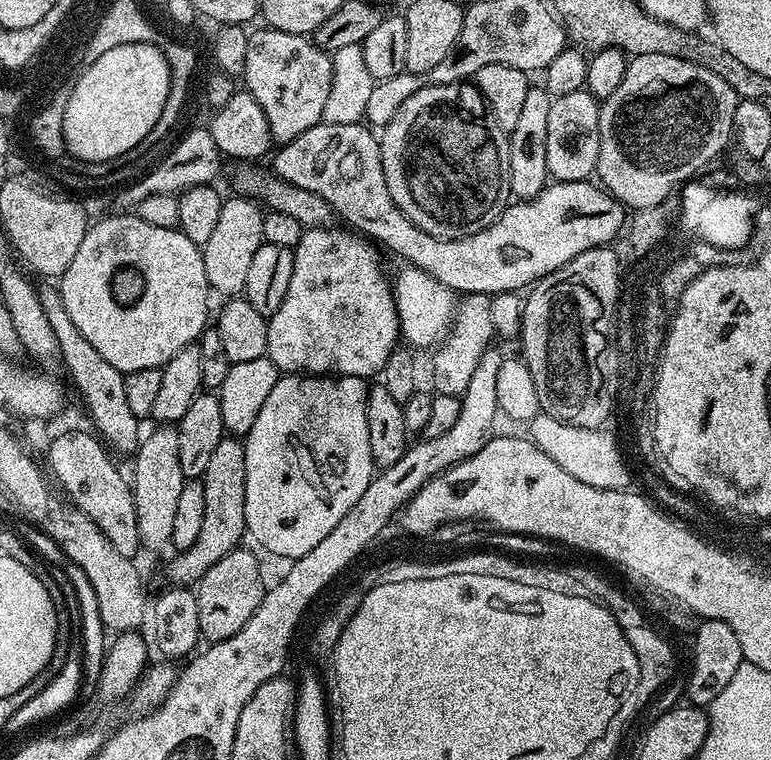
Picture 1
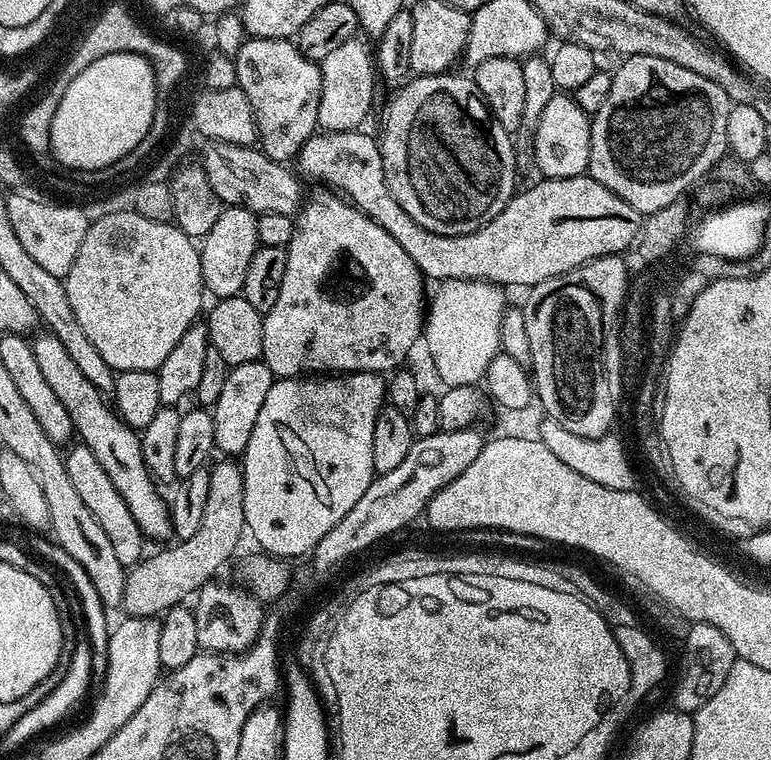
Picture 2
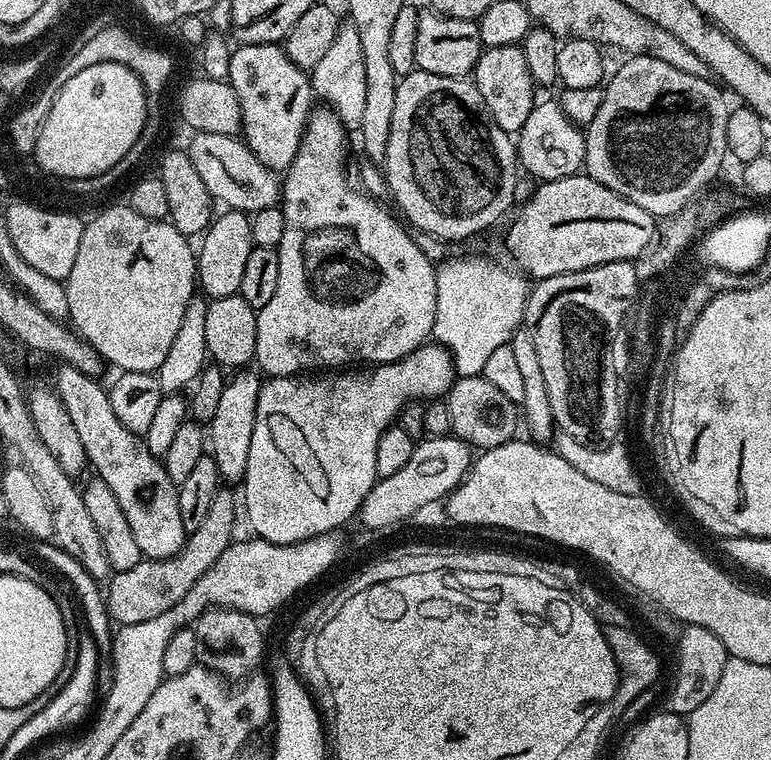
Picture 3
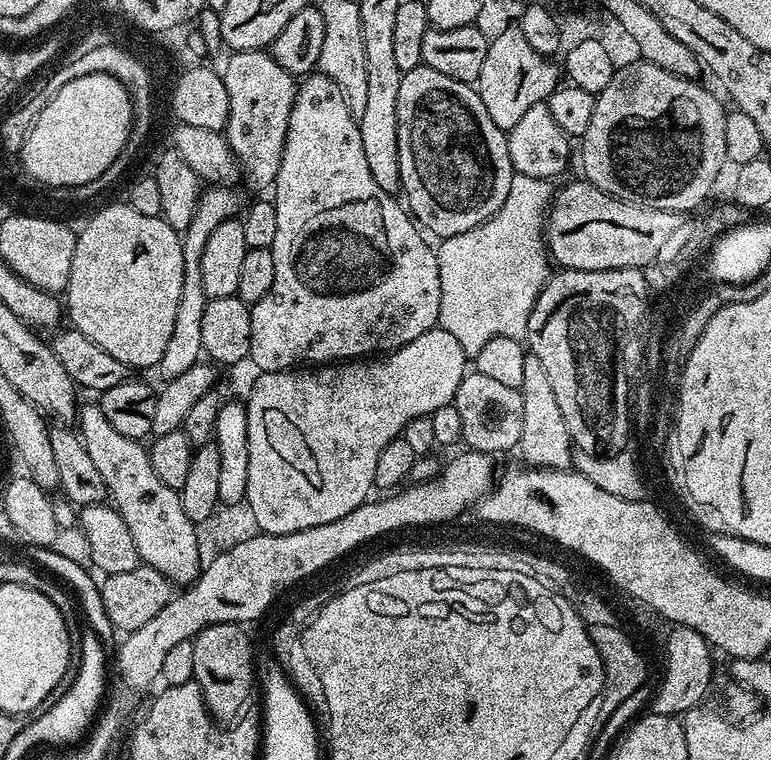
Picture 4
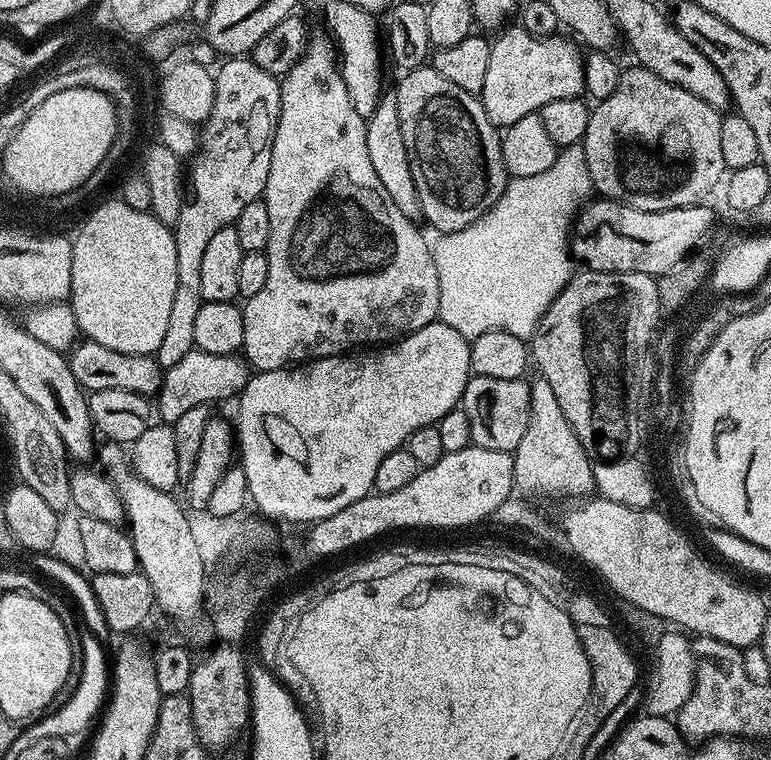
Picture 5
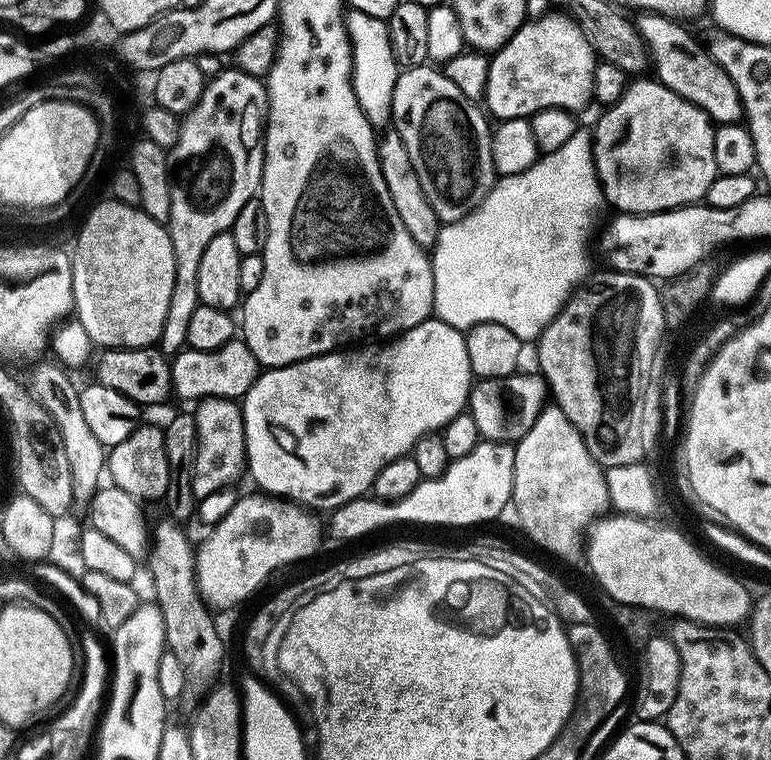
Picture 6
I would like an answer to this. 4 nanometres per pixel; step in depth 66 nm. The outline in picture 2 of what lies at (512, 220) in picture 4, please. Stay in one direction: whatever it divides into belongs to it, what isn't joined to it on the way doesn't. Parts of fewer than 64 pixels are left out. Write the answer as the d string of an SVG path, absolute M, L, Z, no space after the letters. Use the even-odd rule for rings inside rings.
M446 280L439 285L436 297L431 297L422 333L428 343L432 364L440 375L444 388L476 386L481 383L490 362L499 352L500 331L506 301L505 289L483 280Z

